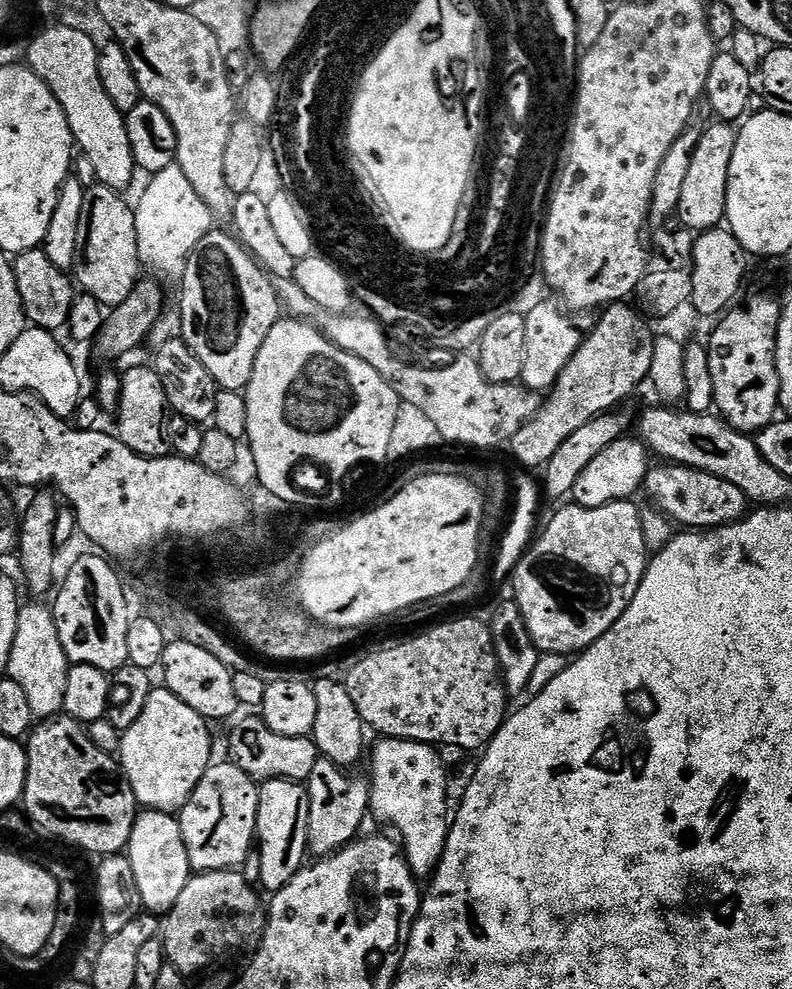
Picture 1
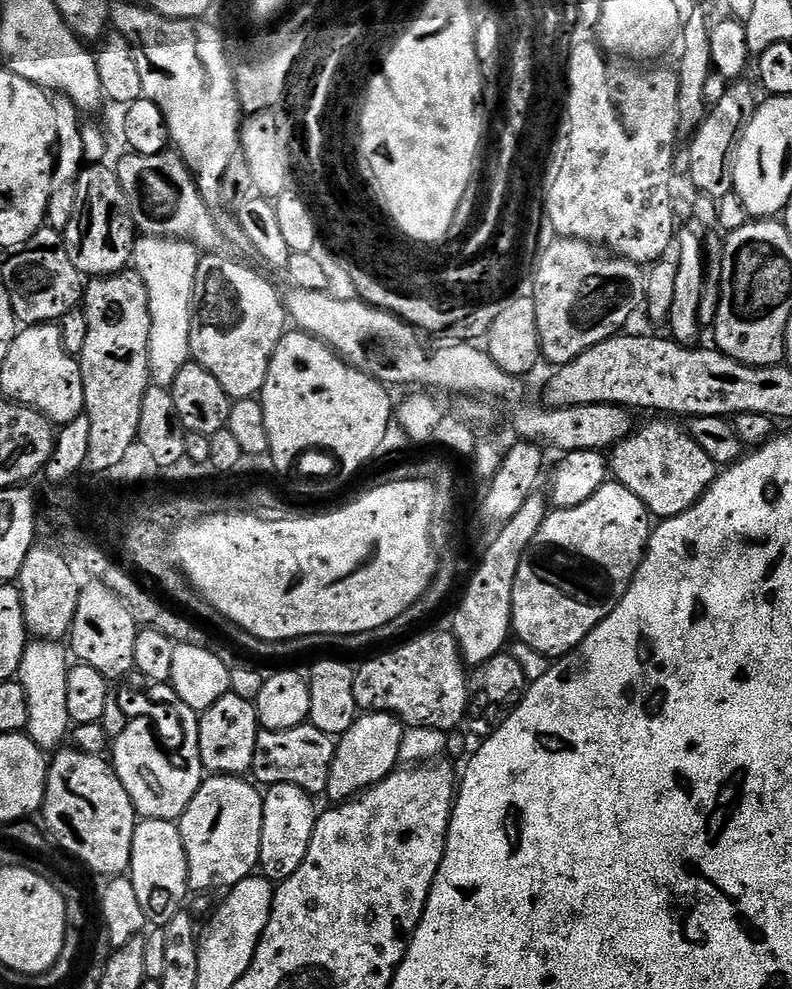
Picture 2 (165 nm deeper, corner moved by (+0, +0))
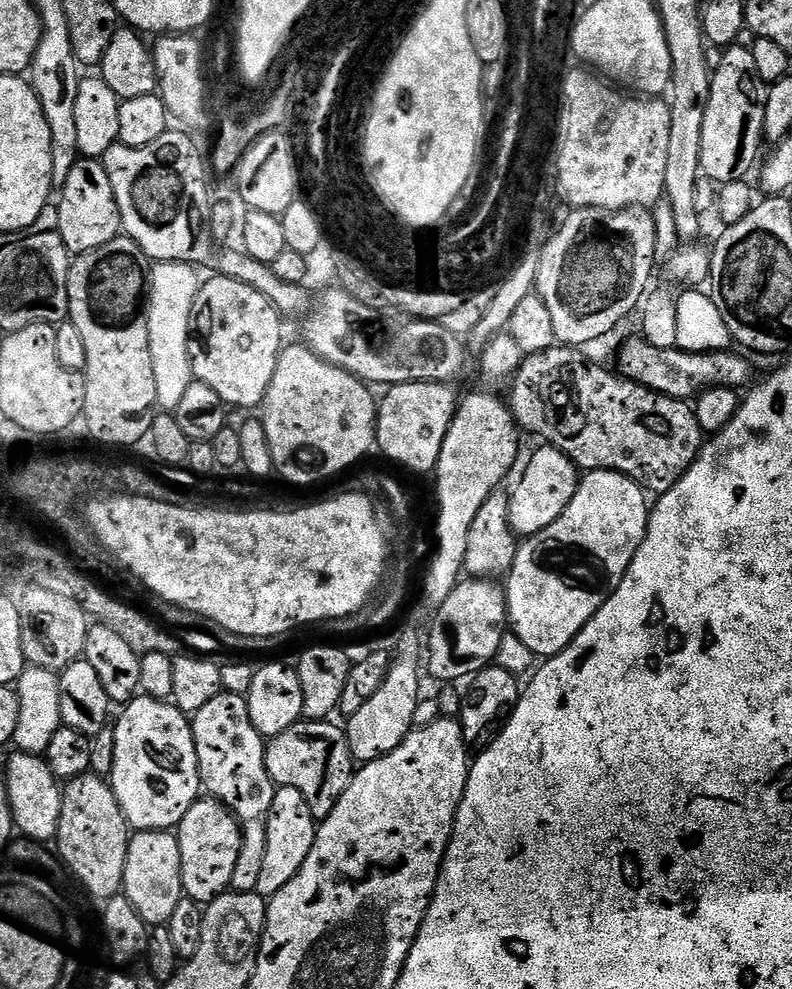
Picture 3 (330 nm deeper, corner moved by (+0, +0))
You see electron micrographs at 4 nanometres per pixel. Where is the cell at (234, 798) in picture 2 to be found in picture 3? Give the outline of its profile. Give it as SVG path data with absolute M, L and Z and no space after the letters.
M201 798L186 810L178 825L178 839L182 854L182 886L184 896L195 904L207 906L232 886L238 850L242 850L240 821L229 808L211 798Z

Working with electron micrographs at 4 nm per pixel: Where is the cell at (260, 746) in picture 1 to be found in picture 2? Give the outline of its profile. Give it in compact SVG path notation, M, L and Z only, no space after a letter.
M302 723L290 730L260 731L258 742L254 746L254 762L250 773L251 779L260 786L289 784L298 786L309 796L327 793L330 778L330 762L334 762L336 740L322 734L310 723Z

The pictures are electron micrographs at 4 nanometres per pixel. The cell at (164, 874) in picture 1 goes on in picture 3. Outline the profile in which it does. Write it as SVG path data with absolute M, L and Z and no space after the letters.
M136 830L131 833L122 892L128 897L134 910L138 910L145 924L149 926L167 925L170 914L174 914L174 906L178 906L178 902L184 896L182 854L180 853L180 841L175 831L141 832Z

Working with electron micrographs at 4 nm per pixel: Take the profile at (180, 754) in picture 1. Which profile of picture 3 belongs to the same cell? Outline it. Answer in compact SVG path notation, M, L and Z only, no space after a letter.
M140 694L123 705L120 721L114 724L114 766L110 777L110 785L117 796L129 825L141 832L150 830L175 829L182 822L186 810L202 796L200 771L198 770L198 754L192 737L192 726L189 717L181 712L175 704L167 700L155 700Z

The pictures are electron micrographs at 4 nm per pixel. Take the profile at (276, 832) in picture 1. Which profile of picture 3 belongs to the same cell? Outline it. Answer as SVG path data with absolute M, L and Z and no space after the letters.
M277 787L274 794L272 809L268 815L268 825L266 826L266 863L262 866L256 892L259 896L271 898L302 870L302 862L310 854L314 846L316 829L318 822L312 817L310 806L306 798L302 798L302 793L293 788Z

